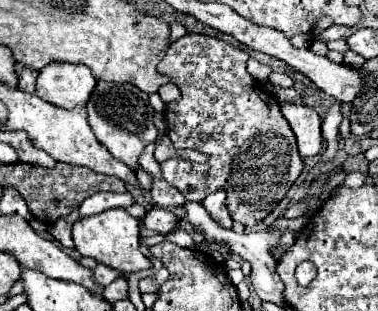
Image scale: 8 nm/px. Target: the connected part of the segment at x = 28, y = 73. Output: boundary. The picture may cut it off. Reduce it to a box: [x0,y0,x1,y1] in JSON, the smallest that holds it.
[18,67,37,93]

